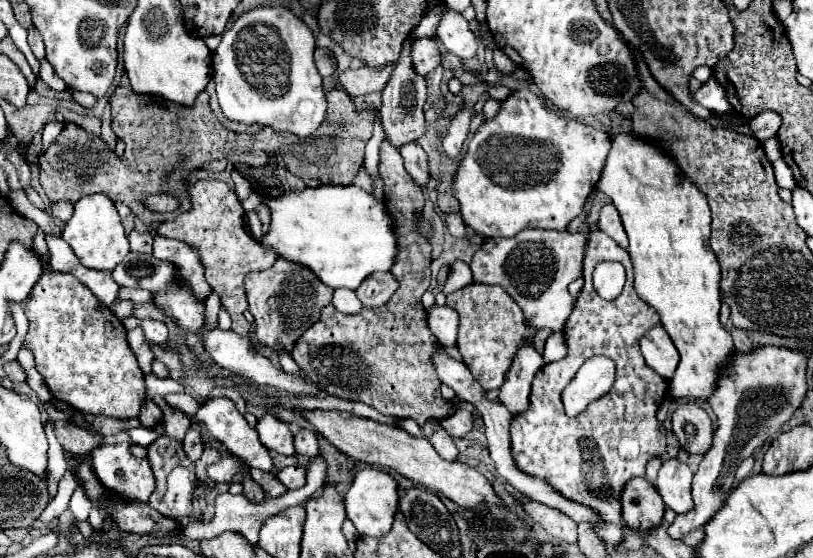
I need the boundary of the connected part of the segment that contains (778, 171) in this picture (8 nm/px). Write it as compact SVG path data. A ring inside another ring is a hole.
M779 158L779 160L773 162L773 170L775 170L775 178L777 178L779 188L787 188L787 190L793 190L793 188L795 188L793 172L791 172L791 168L785 164L783 158Z

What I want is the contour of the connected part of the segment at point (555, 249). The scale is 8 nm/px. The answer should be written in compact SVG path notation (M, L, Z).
M523 230L513 238L489 238L473 256L471 272L479 284L497 284L505 288L525 314L525 324L533 330L563 332L573 312L575 298L567 286L581 278L587 236L555 230Z

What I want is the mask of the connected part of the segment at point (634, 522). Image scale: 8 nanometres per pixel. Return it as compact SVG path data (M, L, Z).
M631 480L621 494L625 524L637 532L651 532L661 526L665 504L657 490L645 480Z

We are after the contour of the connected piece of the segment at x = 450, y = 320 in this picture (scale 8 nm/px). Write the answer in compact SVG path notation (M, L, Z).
M433 306L433 312L427 316L429 330L437 338L437 342L445 348L457 346L457 326L459 326L459 316L453 308L449 306Z

